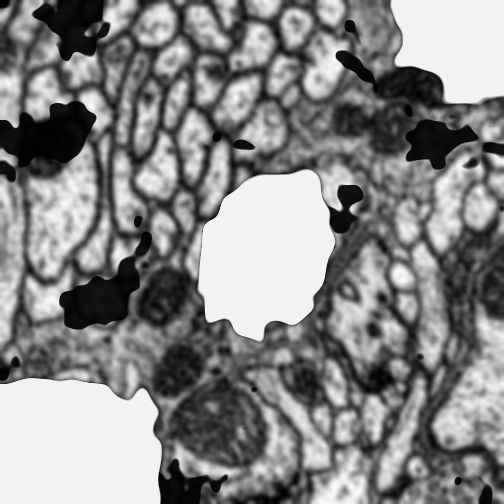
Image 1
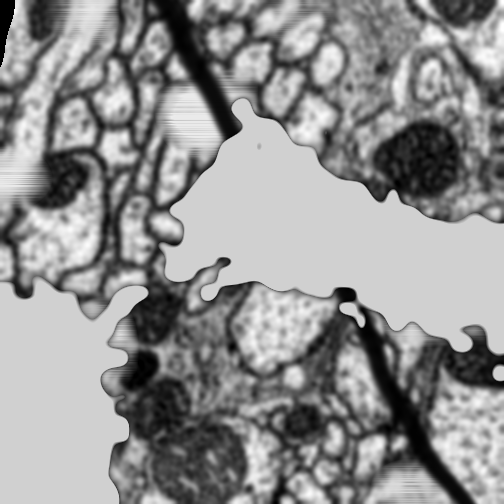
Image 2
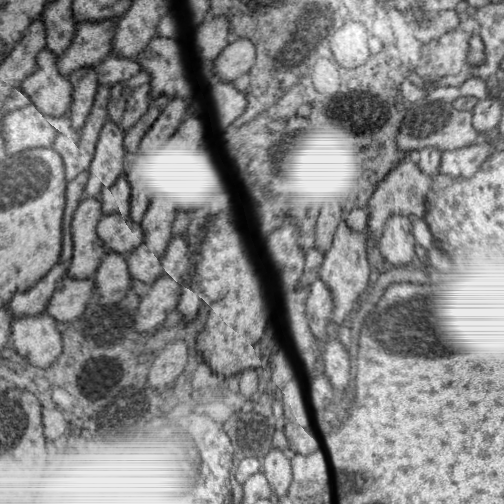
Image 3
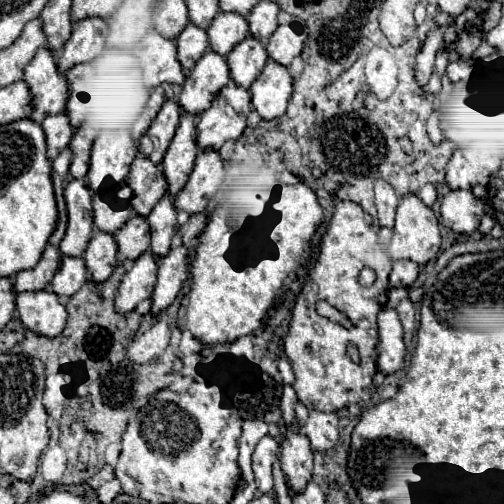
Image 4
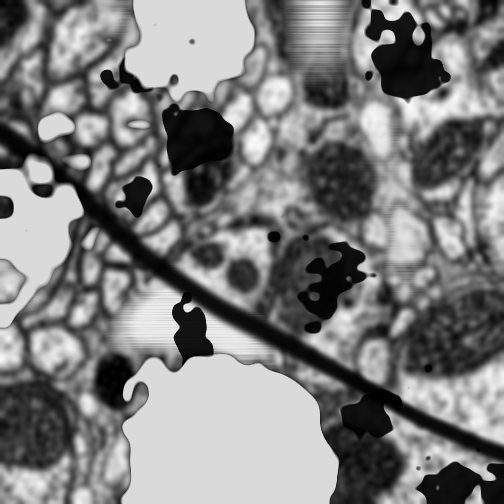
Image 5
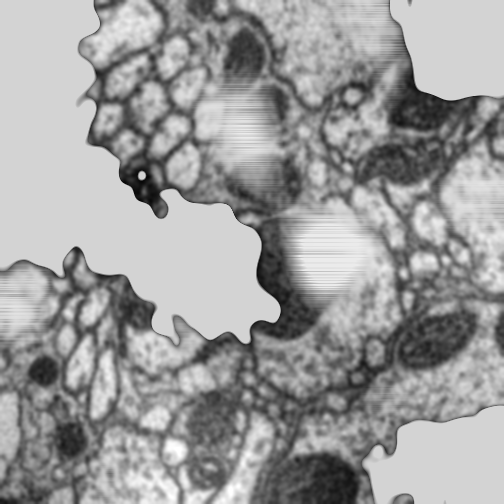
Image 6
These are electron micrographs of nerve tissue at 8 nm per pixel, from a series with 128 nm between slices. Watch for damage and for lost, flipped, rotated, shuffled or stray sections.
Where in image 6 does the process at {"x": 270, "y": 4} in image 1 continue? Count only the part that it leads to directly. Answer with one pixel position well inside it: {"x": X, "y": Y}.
{"x": 148, "y": 108}

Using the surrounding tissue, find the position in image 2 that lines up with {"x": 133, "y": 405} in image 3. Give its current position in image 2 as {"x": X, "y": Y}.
{"x": 164, "y": 409}

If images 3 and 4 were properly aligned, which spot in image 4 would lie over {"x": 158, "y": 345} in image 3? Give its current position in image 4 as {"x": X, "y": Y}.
{"x": 149, "y": 308}

